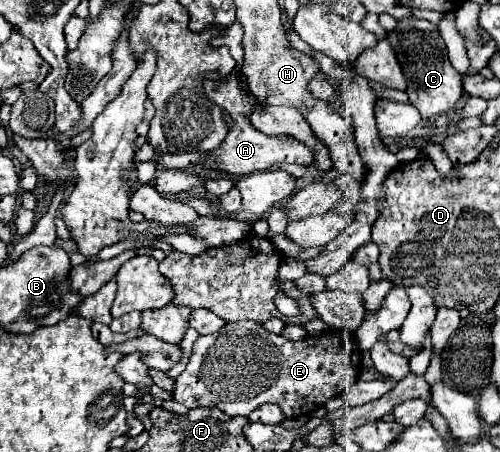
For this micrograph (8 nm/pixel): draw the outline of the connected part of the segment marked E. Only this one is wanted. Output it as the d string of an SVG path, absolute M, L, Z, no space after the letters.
M236 322L224 324L220 332L212 336L200 336L194 342L194 350L186 370L176 378L174 398L176 402L198 408L210 406L226 412L228 416L250 416L262 404L278 404L286 418L308 416L312 410L318 410L326 404L326 400L346 392L360 374L360 346L352 334L352 330L330 330L318 336L306 336L304 340L290 342L278 334L268 332L262 324L256 322Z

